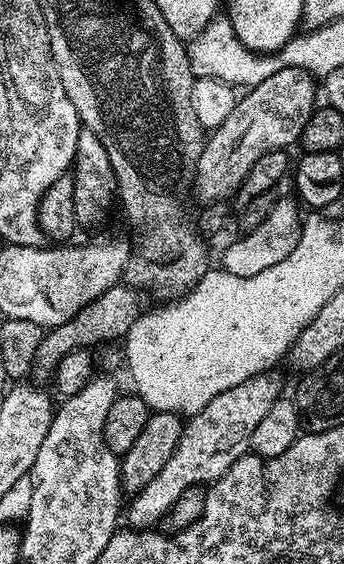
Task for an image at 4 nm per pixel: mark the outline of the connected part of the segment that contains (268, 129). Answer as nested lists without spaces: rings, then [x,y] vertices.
[[[286,68],[285,70],[277,70],[277,74],[273,74],[273,78],[265,78],[265,82],[261,82],[256,88],[244,91],[236,99],[235,105],[233,106],[233,114],[229,114],[229,118],[225,118],[225,122],[221,122],[221,126],[214,128],[210,135],[206,137],[203,149],[201,150],[201,158],[197,158],[193,196],[195,192],[196,198],[201,202],[200,205],[217,204],[234,197],[235,192],[241,186],[241,182],[249,174],[249,170],[253,170],[253,162],[265,158],[265,154],[269,154],[270,152],[281,152],[290,149],[290,144],[293,144],[293,146],[299,144],[299,135],[303,133],[305,122],[309,122],[312,112],[317,107],[317,101],[315,101],[315,84],[317,84],[316,77],[312,76],[310,72],[301,68]]]

